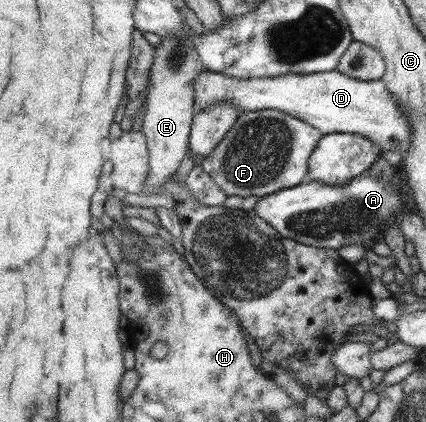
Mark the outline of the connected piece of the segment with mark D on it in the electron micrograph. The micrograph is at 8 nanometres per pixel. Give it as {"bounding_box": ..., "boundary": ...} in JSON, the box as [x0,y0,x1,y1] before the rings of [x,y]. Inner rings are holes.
{"bounding_box":[194,69,410,154],"boundary":[[[337,69],[314,74],[284,74],[277,77],[236,79],[202,70],[194,77],[194,113],[210,104],[230,102],[238,112],[278,110],[293,115],[302,122],[320,130],[322,135],[332,133],[358,134],[369,139],[384,153],[399,150],[402,154],[410,148],[410,122],[402,115],[402,106],[385,88],[382,80],[366,81],[343,75]]]}

